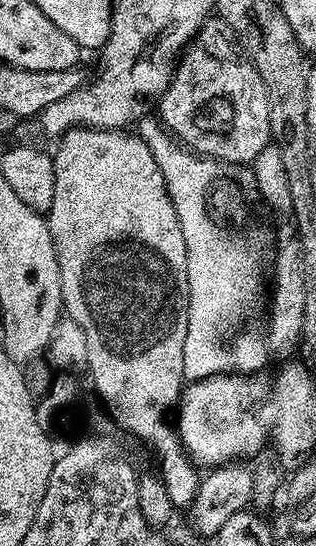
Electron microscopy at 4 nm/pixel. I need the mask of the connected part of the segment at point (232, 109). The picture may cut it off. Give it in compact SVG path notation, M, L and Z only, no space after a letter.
M210 17L197 31L188 47L177 60L171 81L159 100L160 122L174 139L189 150L205 158L224 163L245 163L252 165L255 157L271 143L271 121L269 120L269 98L263 85L263 77L249 61L249 56L239 46L234 34L219 17Z

